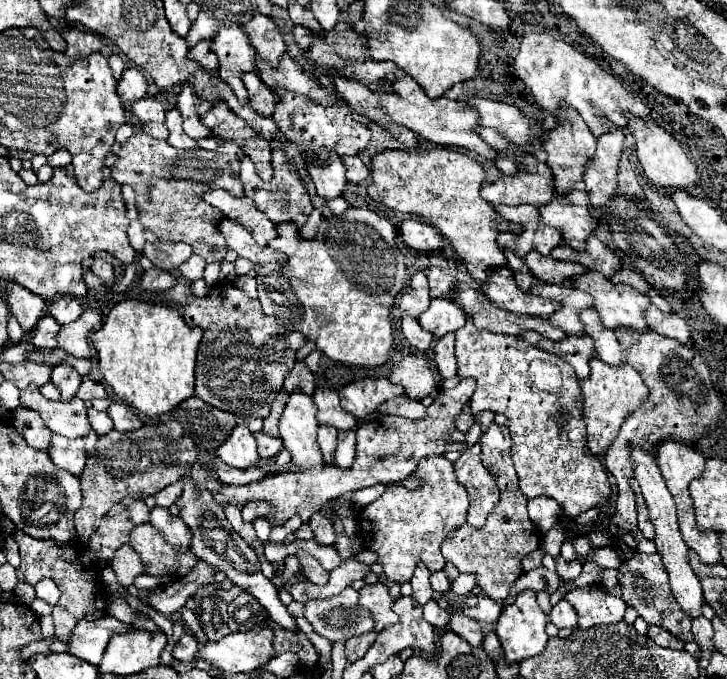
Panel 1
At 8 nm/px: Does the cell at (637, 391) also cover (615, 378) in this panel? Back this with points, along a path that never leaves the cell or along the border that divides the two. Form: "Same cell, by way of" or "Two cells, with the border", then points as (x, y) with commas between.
Same cell, by way of (619, 385)

